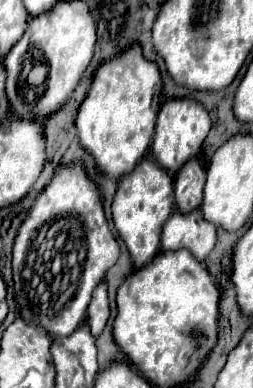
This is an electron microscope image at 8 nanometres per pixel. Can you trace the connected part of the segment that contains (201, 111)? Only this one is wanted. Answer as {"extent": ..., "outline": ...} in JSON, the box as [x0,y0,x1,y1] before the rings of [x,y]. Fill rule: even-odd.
{"extent":[153,98,211,176],"outline":[[[175,98],[161,104],[161,110],[157,114],[155,134],[153,134],[153,156],[161,168],[165,168],[171,176],[179,172],[179,168],[197,156],[201,144],[205,142],[211,128],[211,120],[203,104],[199,104],[193,98]]]}

